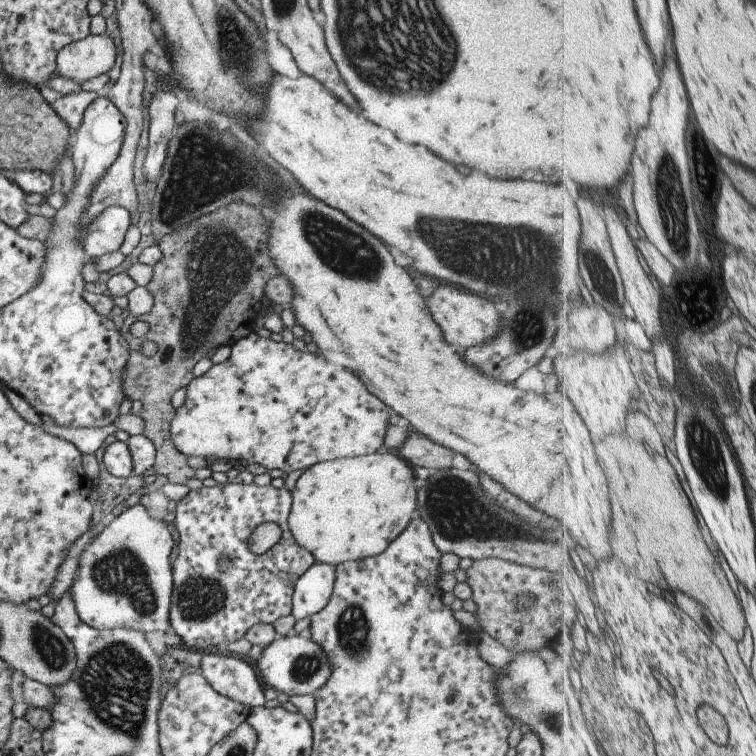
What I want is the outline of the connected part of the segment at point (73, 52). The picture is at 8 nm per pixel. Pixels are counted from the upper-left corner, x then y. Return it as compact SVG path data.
M88 35L64 46L58 53L57 74L82 84L110 72L119 58L118 49L108 35Z

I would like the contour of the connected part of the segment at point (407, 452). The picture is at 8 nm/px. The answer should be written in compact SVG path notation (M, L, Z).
M410 426L408 427L408 438L398 448L398 456L406 460L412 467L424 466L431 471L448 470L452 468L455 452L432 442L424 434L420 434Z

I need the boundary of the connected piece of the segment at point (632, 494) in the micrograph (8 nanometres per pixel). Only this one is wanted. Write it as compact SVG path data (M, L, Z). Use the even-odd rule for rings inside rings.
M628 434L614 436L612 442L608 438L608 442L596 444L596 450L610 488L610 544L616 556L639 578L657 585L668 602L678 604L678 591L690 594L710 608L735 639L746 640L749 624L743 602L736 596L712 543L704 538L698 514L669 456L656 454Z

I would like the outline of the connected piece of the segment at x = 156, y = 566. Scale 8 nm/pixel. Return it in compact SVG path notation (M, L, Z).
M141 503L124 509L117 517L110 517L110 521L94 540L87 541L87 546L82 549L77 560L77 564L80 564L78 578L68 593L72 594L80 620L100 630L127 628L143 633L172 631L170 607L173 574L168 556L172 554L174 540L168 524L150 516Z

